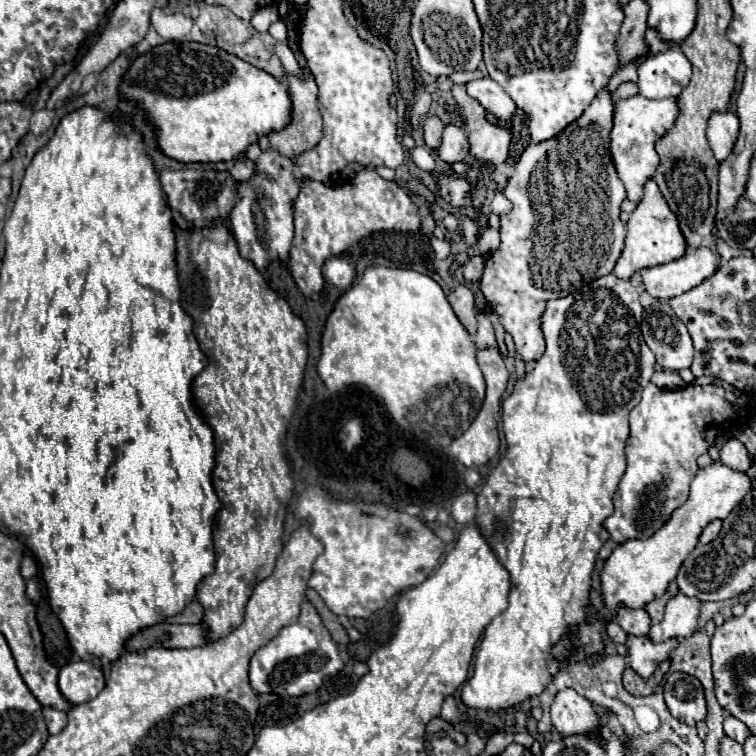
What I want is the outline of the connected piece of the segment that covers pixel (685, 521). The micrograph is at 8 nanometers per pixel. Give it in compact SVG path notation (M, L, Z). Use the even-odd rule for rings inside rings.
M713 460L711 466L699 468L689 486L687 502L671 514L671 520L667 520L667 524L659 528L659 532L655 532L647 540L627 540L619 544L607 558L601 572L603 610L615 614L619 604L625 604L629 608L643 608L647 602L663 596L667 584L675 580L683 560L697 546L703 528L715 518L725 520L749 490L751 478L747 476L747 472L733 470L721 460Z

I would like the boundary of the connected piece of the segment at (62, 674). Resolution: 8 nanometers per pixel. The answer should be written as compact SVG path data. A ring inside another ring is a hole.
M71 662L59 670L59 688L63 696L73 704L83 704L93 700L105 688L105 676L101 668L89 662Z

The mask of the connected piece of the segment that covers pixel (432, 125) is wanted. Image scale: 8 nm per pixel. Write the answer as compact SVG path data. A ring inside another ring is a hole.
M429 116L423 124L423 132L425 132L425 146L429 146L431 150L437 150L441 144L443 122L437 116Z

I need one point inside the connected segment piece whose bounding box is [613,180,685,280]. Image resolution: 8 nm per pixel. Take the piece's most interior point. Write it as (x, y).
(653, 237)

